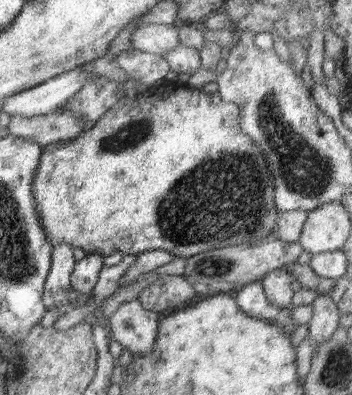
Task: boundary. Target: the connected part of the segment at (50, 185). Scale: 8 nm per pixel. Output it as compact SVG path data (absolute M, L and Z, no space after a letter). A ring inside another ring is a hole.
M165 81L159 87L153 85L141 94L118 100L97 124L76 137L42 147L41 162L38 164L38 169L35 169L32 188L33 199L39 209L39 219L42 220L43 228L46 228L50 245L57 246L67 242L74 250L83 248L86 256L99 254L103 255L103 258L117 251L123 255L137 255L141 251L165 250L177 258L188 259L217 248L259 244L265 241L267 237L275 234L278 226L279 210L276 204L274 175L270 167L265 164L263 154L259 154L258 143L255 146L254 139L242 133L239 117L241 117L241 106L235 102L227 102L218 91L205 93L201 88L190 88L183 81L179 83Z

